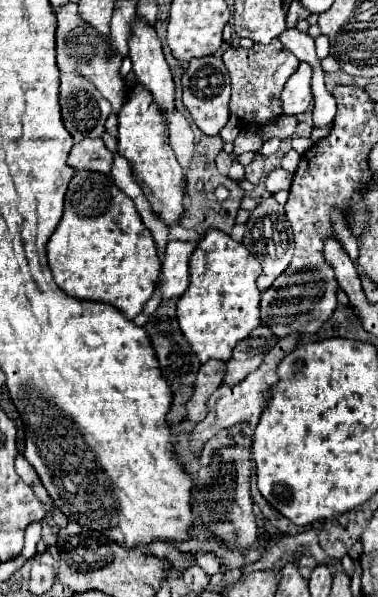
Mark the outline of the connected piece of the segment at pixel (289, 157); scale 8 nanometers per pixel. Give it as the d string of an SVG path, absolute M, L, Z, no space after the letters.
M287 151L281 159L281 167L289 173L293 173L297 169L297 163L299 163L299 153L297 151Z

